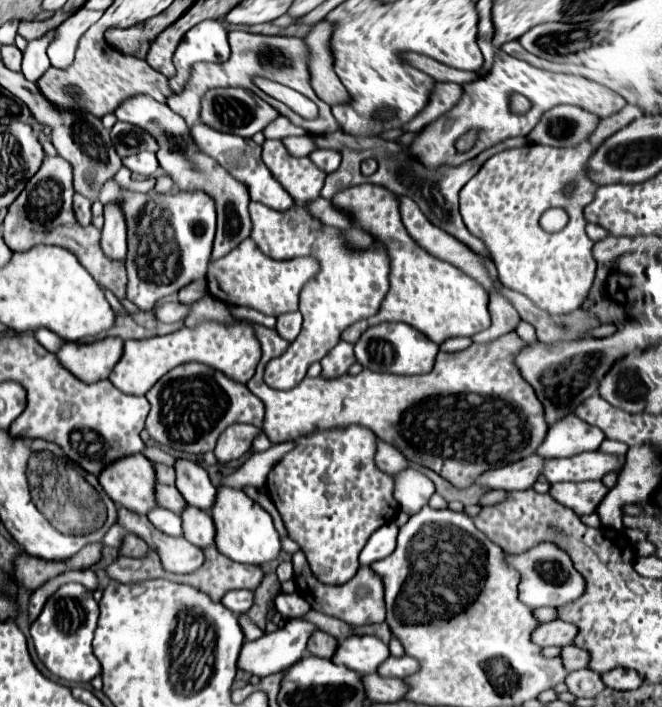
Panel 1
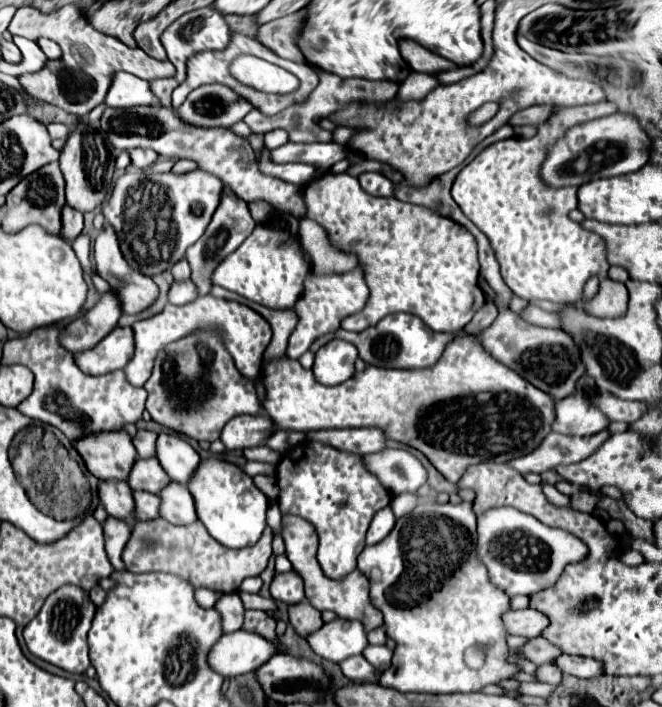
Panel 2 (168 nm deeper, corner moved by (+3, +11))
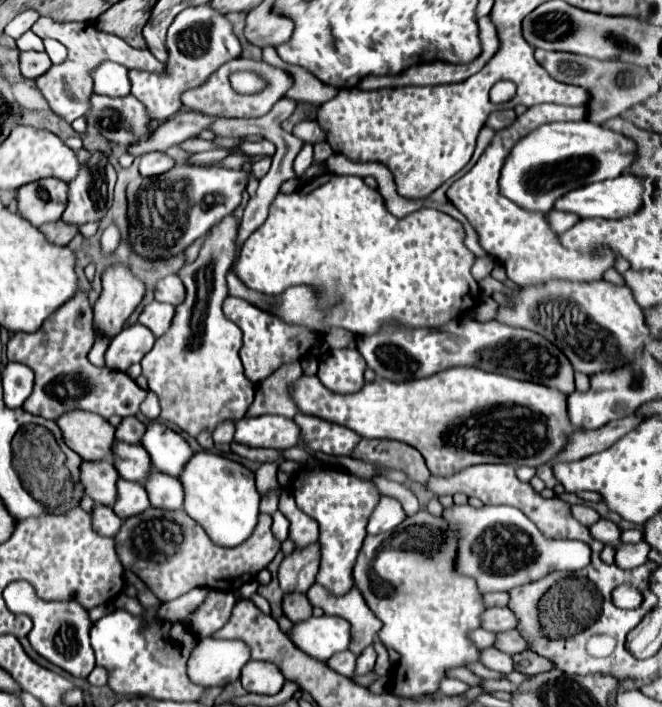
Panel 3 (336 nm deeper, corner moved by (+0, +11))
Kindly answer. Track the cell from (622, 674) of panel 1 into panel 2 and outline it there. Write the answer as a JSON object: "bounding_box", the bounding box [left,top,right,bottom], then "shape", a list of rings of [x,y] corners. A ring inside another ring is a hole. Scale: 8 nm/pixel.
{"bounding_box":[553,654,603,678],"shape":[[[561,654],[559,660],[553,660],[553,664],[563,672],[563,674],[571,674],[577,678],[595,678],[603,674],[603,664],[597,660],[589,660],[583,656],[567,656]]]}

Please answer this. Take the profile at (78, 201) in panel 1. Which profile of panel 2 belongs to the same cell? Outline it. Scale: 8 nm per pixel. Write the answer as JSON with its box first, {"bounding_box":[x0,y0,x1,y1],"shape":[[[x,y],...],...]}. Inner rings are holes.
{"bounding_box":[61,206,83,242],"shape":[[[65,206],[61,210],[61,238],[73,242],[83,230],[83,214],[73,210],[71,206]]]}

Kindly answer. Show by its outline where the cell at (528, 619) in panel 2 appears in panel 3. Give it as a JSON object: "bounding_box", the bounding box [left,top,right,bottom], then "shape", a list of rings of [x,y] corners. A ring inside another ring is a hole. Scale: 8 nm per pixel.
{"bounding_box":[482,608,518,632],"shape":[[[488,608],[482,614],[482,628],[490,632],[508,632],[518,628],[518,618],[510,608]]]}

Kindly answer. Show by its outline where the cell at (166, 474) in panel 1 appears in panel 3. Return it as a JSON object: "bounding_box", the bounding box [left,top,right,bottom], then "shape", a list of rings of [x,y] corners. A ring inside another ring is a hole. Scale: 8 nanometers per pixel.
{"bounding_box":[116,418,146,444],"shape":[[[124,418],[122,424],[116,428],[118,432],[118,440],[126,442],[126,444],[140,444],[142,436],[146,432],[146,426],[138,420],[138,418]]]}

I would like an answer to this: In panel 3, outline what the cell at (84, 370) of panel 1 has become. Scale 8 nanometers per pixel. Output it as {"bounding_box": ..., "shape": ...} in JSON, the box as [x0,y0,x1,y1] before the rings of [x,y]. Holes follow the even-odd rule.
{"bounding_box":[106,322,154,372],"shape":[[[138,322],[126,326],[110,340],[110,346],[106,350],[106,368],[126,372],[132,364],[140,362],[150,352],[154,340],[154,334],[146,326]]]}

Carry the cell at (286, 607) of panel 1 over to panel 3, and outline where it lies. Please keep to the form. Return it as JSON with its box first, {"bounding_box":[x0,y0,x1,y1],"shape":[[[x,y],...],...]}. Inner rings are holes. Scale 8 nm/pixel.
{"bounding_box":[278,544,320,594],"shape":[[[312,544],[304,550],[294,550],[290,556],[286,556],[278,568],[278,580],[280,590],[284,594],[306,594],[308,588],[314,584],[320,564],[320,548],[318,544]]]}

